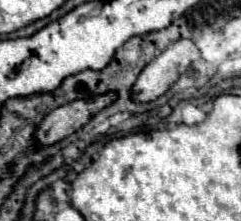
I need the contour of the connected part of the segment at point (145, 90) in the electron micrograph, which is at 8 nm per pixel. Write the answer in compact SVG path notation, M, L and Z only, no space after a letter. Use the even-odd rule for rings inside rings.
M176 40L174 44L170 44L158 58L154 58L140 74L140 78L134 84L134 98L138 102L150 102L156 100L158 96L162 96L176 80L182 72L186 72L186 68L192 64L192 58L198 58L200 50L196 48L196 44L192 40Z

